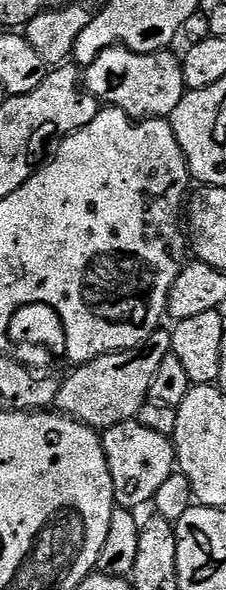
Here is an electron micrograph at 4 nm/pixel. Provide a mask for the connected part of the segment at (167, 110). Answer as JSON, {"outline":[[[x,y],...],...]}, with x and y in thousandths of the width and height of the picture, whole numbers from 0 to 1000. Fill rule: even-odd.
{"outline":[[[487,78],[478,85],[451,85],[429,102],[412,102],[412,108],[363,120],[358,144],[442,175],[513,180],[575,200],[752,202],[827,153],[796,93],[757,90],[752,83],[735,83],[611,92],[549,78]]]}

